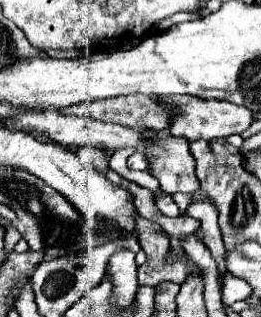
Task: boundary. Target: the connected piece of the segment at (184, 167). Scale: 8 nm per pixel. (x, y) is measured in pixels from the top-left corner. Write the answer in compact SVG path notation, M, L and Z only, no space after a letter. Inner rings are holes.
M141 129L143 137L151 141L145 149L149 161L149 173L157 177L165 193L195 193L199 181L195 177L195 159L189 151L189 141L183 137L171 137L171 133Z

